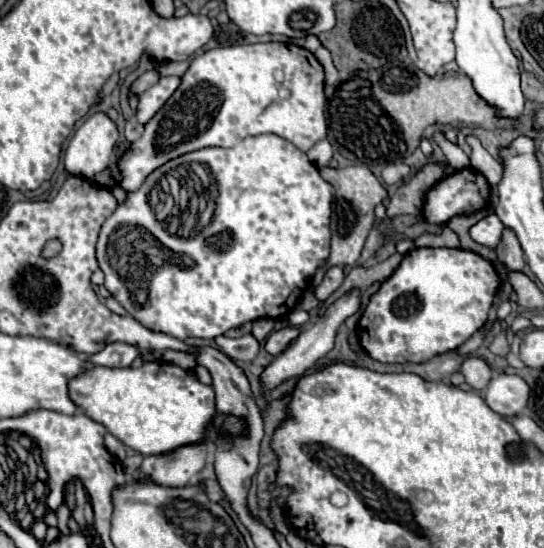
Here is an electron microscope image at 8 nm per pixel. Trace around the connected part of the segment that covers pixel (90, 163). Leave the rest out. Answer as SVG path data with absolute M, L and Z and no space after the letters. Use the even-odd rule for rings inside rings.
M98 111L90 115L74 133L64 153L66 171L80 177L92 177L110 165L118 129L112 119Z

